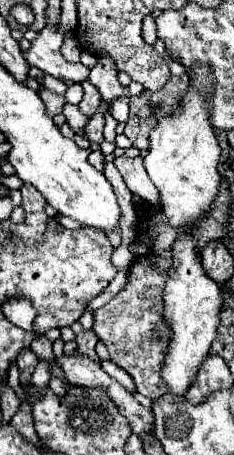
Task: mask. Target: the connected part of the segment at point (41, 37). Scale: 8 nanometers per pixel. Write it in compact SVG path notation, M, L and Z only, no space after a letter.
M43 29L31 43L31 49L23 53L23 57L31 67L37 67L47 75L71 80L73 83L82 83L87 79L90 69L81 62L67 63L59 53L61 45L63 37L59 33L55 33L53 29Z

